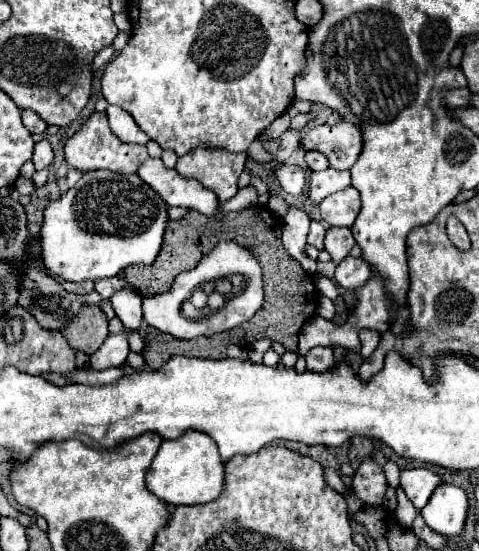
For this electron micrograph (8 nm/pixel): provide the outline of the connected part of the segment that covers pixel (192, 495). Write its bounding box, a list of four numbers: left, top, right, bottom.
[146,432,224,506]

